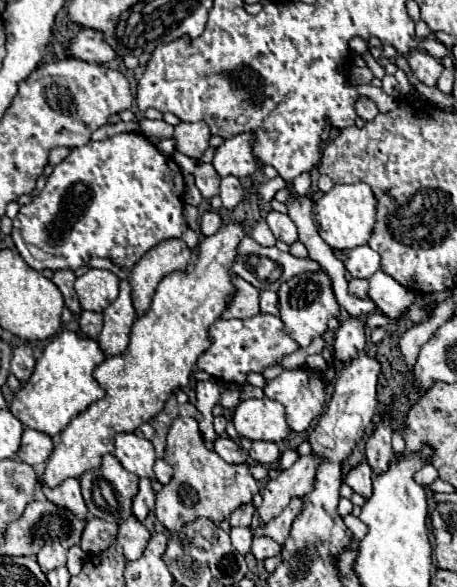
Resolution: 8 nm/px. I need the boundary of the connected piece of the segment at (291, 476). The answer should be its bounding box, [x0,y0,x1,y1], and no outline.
[258,455,320,527]

